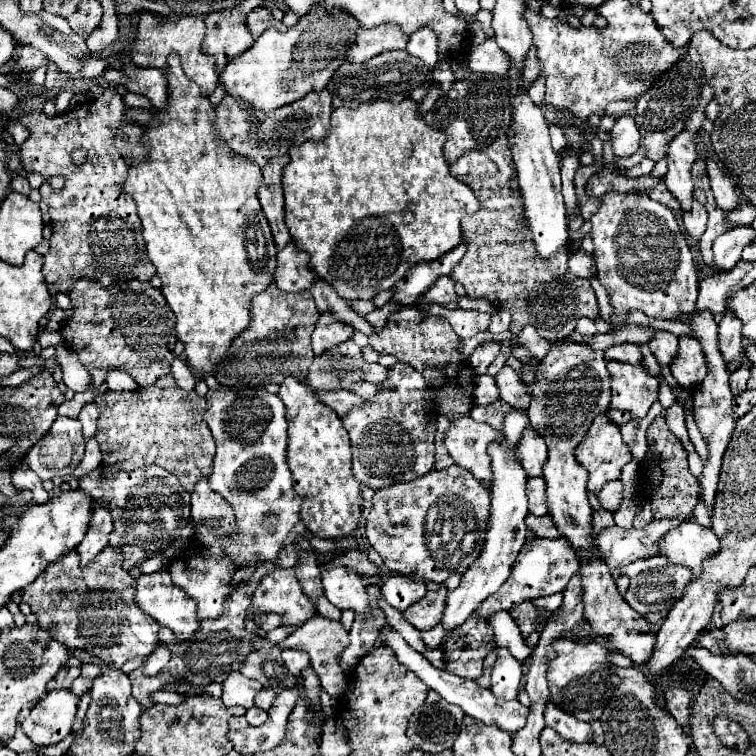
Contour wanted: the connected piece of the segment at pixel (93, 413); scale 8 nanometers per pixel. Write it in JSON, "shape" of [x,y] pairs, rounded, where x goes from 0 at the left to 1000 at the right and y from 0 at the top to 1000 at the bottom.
{"shape":[[[115,533],[110,541],[107,541],[107,560],[110,560],[110,575],[118,581],[126,575],[126,567],[128,567],[128,552],[131,552],[131,541],[126,533]]]}

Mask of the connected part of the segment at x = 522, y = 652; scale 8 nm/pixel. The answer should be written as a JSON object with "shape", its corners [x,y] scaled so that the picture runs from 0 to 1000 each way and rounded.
{"shape":[[[657,808],[657,811],[652,811],[652,816],[647,816],[644,827],[652,832],[655,858],[657,861],[671,858],[689,880],[694,880],[705,858],[692,845],[692,840],[689,840],[684,824],[679,821],[679,816],[671,808]]]}

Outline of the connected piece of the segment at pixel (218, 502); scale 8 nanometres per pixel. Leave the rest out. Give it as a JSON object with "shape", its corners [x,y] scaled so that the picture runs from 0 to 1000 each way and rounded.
{"shape":[[[266,631],[253,652],[253,684],[258,689],[290,689],[287,705],[300,708],[311,702],[311,687],[308,687],[308,676],[306,668],[287,655],[284,649],[276,647],[276,639],[271,631]]]}

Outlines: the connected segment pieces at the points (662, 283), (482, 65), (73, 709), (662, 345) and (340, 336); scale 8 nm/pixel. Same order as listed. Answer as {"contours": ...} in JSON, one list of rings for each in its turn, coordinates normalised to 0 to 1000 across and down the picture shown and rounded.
{"contours":[[[[806,250],[800,258],[792,261],[792,266],[795,266],[792,276],[779,290],[782,292],[779,308],[787,324],[784,343],[790,353],[790,369],[800,380],[806,390],[806,401],[811,406],[806,430],[808,433],[827,430],[829,417],[835,411],[851,411],[856,419],[864,422],[896,422],[898,417],[919,411],[922,388],[925,388],[925,358],[890,279],[858,263],[853,253],[821,255]]],[[[649,49],[642,57],[623,60],[620,70],[615,70],[615,86],[631,97],[652,97],[668,102],[673,91],[673,75],[657,62]]],[[[94,911],[65,914],[52,933],[46,933],[38,948],[30,954],[30,970],[46,985],[73,985],[97,967],[97,954],[102,948],[104,919]]],[[[872,438],[861,451],[858,451],[858,462],[861,467],[869,472],[869,478],[874,483],[888,483],[890,472],[896,472],[896,446],[890,440],[882,438]]],[[[430,411],[422,417],[417,438],[414,438],[414,464],[417,470],[430,467],[438,456],[446,456],[451,451],[464,448],[470,440],[470,435],[456,427],[448,425],[438,411]]]]}

